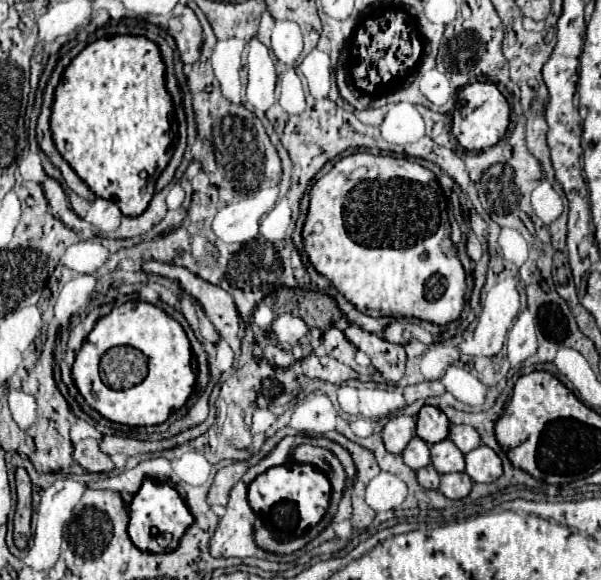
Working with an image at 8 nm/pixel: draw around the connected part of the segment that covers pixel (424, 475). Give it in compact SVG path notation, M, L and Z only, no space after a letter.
M427 465L425 469L419 469L417 471L417 479L419 479L419 485L423 489L437 489L441 475L435 471L433 465Z

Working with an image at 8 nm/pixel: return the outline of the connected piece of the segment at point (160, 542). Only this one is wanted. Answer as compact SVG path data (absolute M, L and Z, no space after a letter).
M145 479L141 489L135 493L131 501L131 521L129 521L129 537L141 551L147 553L169 553L177 549L179 539L183 537L185 529L193 525L193 515L189 507L185 505L183 497L177 493L177 489L169 483Z

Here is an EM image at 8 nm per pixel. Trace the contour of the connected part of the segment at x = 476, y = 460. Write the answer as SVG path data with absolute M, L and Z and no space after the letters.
M479 445L477 449L469 451L465 455L465 463L467 463L467 475L475 483L491 483L499 479L503 473L501 457L487 445Z

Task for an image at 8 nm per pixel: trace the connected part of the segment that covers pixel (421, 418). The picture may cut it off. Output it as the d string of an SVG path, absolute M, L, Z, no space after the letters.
M425 405L417 415L417 435L427 443L439 443L449 437L447 415L431 405Z

